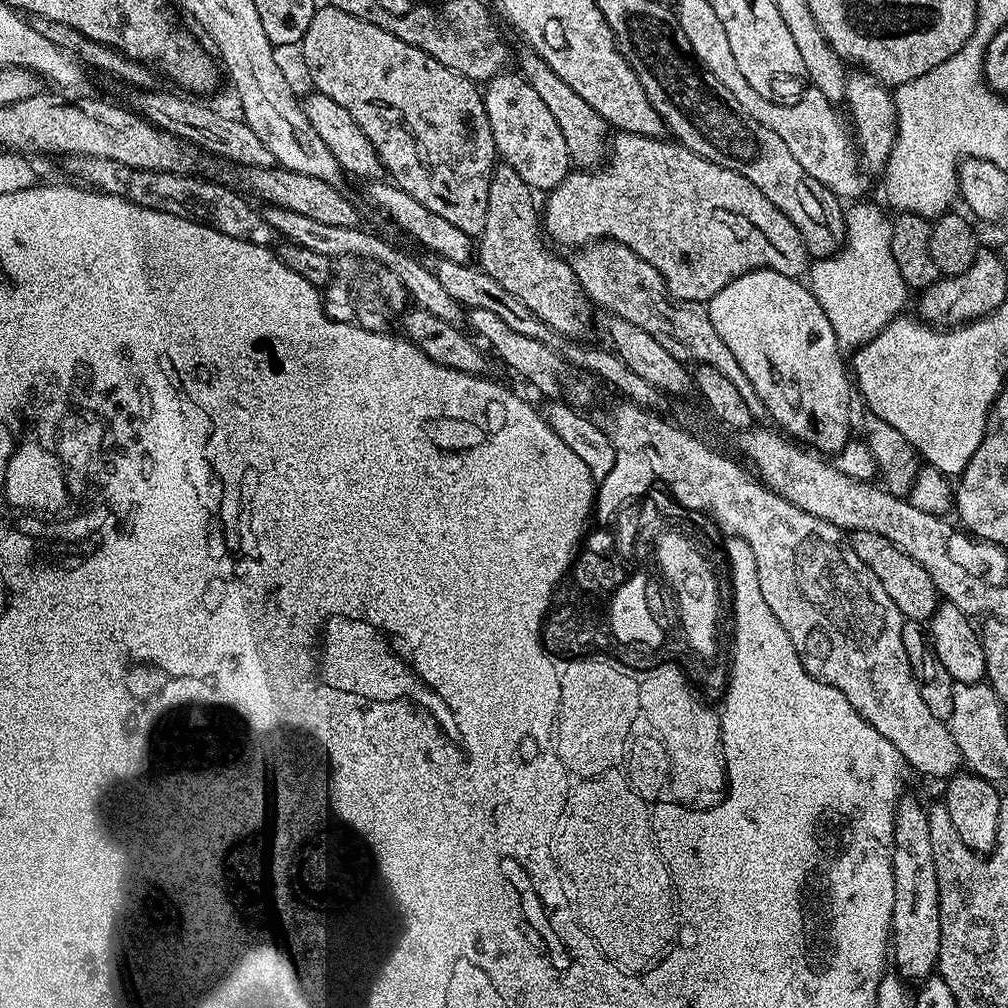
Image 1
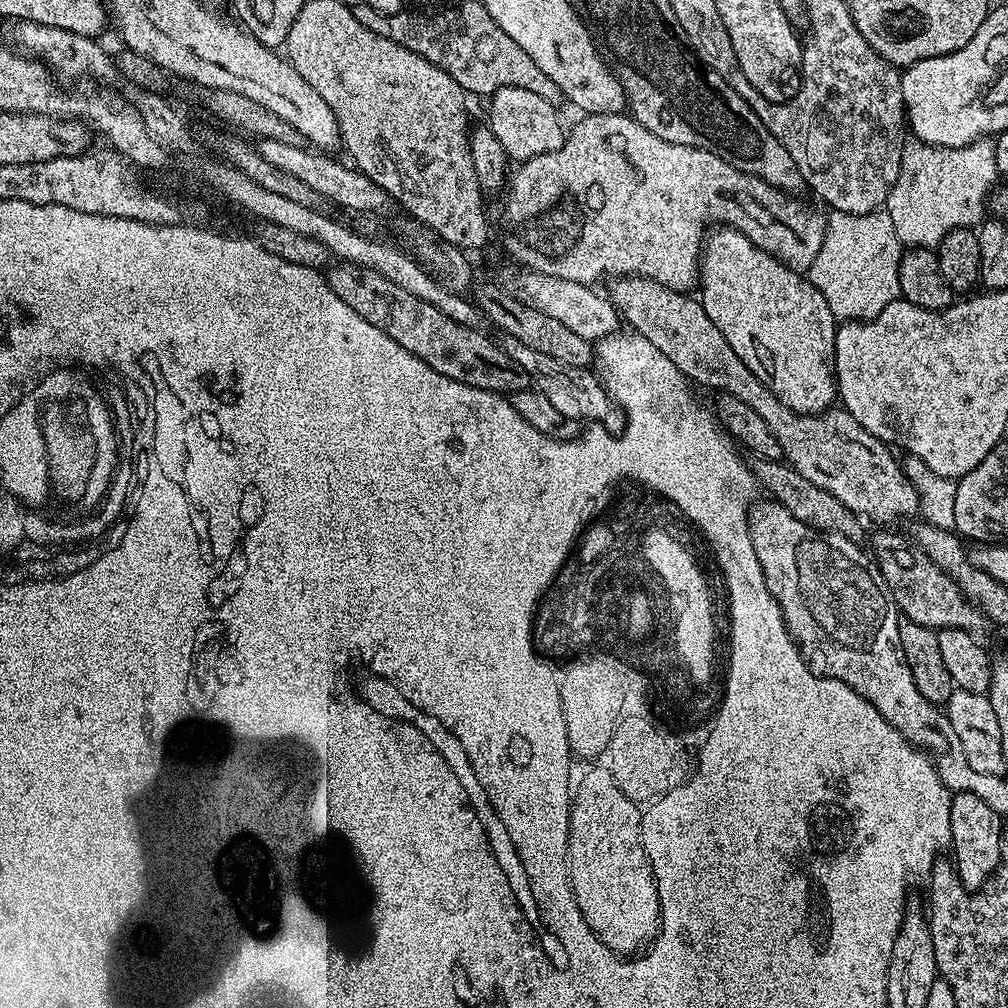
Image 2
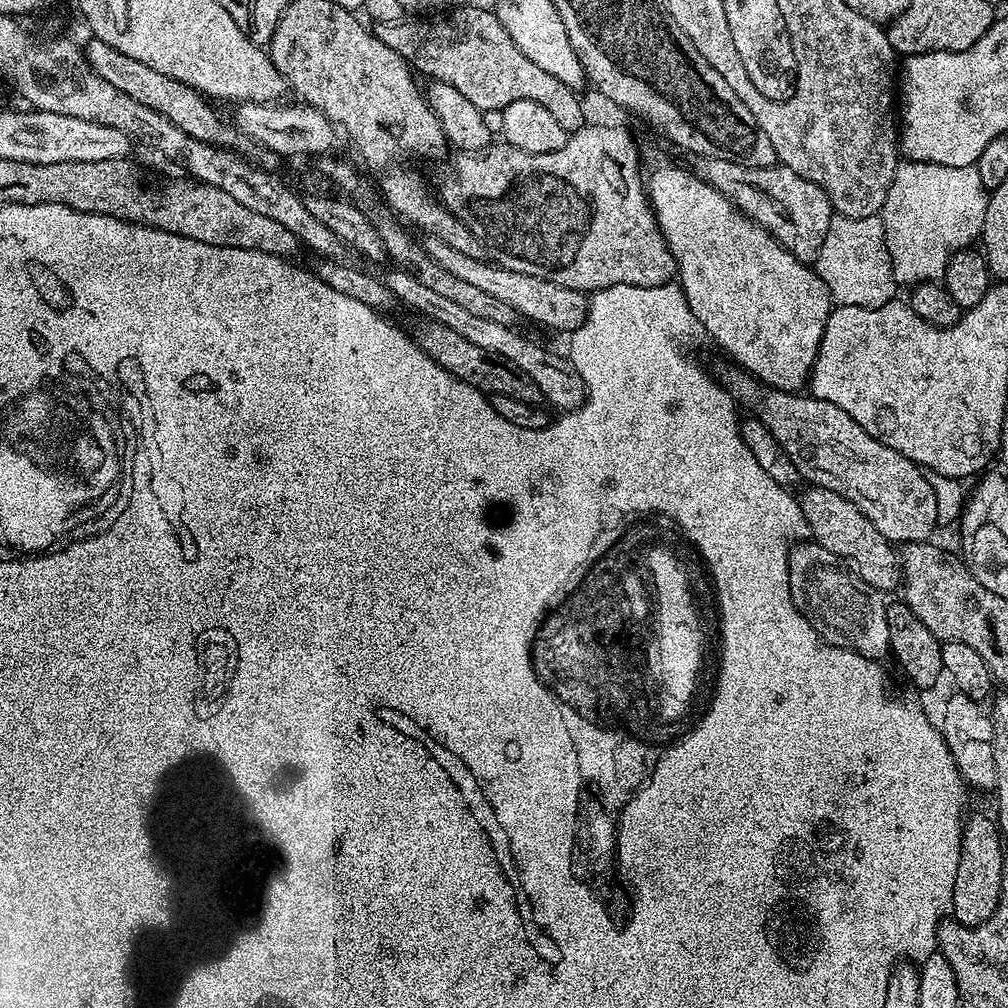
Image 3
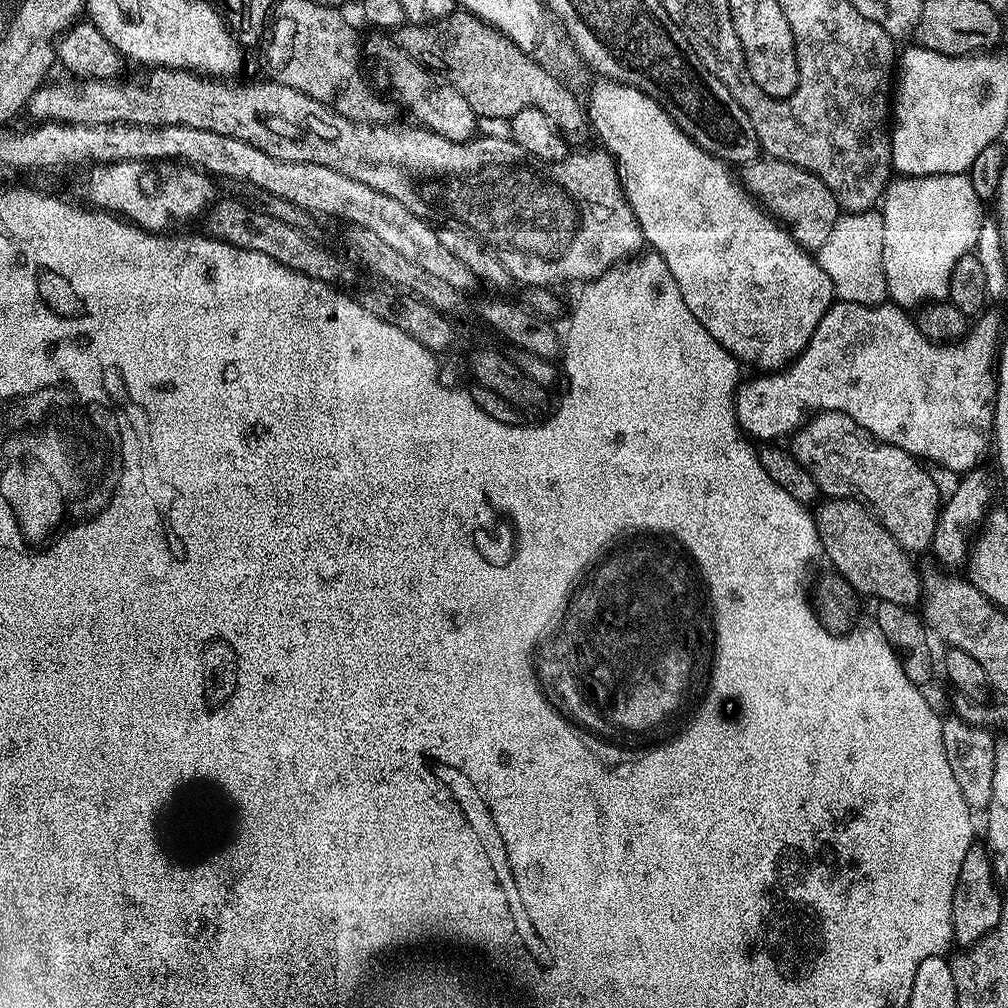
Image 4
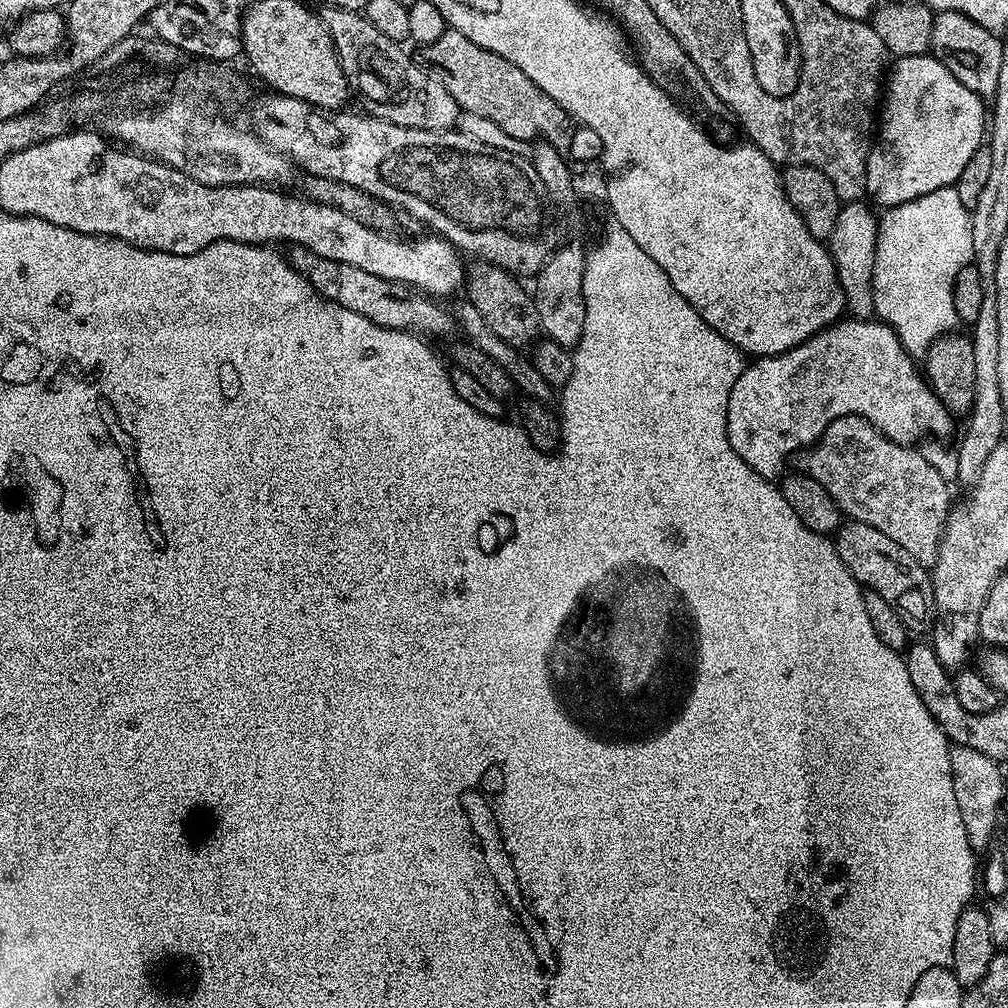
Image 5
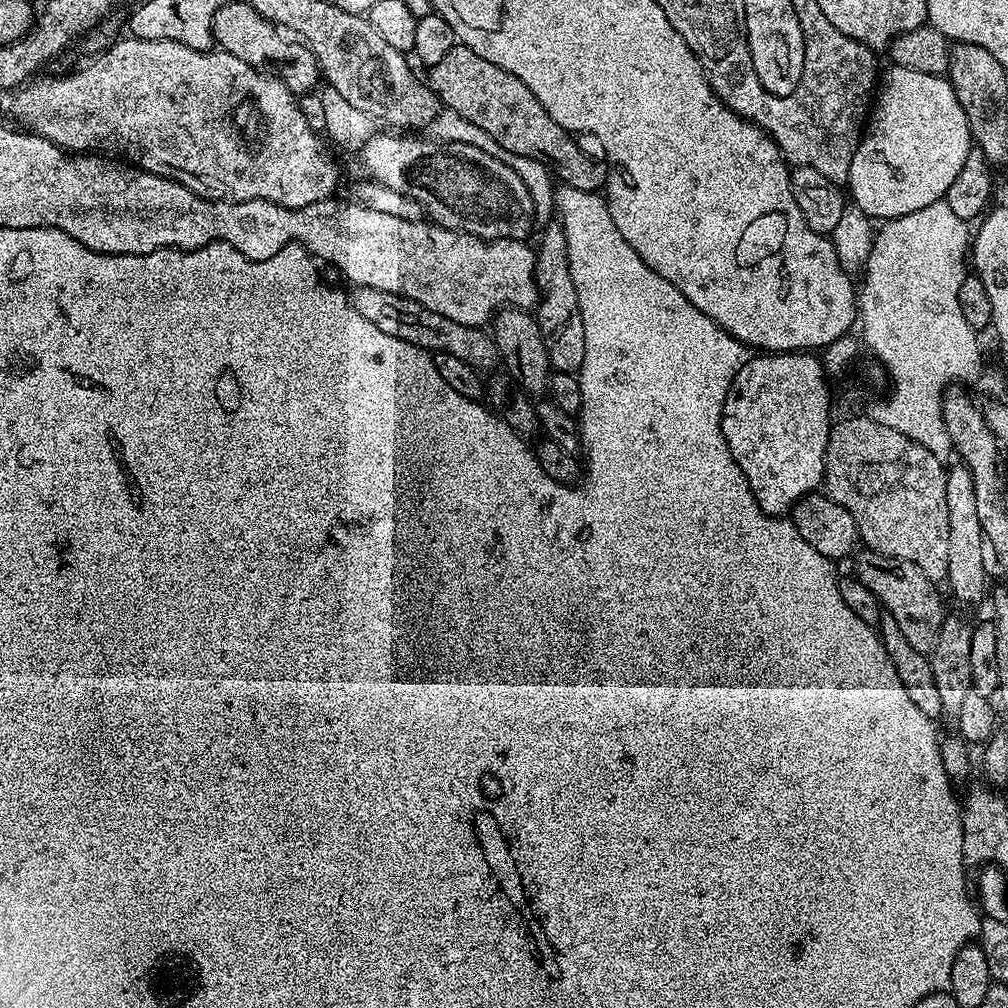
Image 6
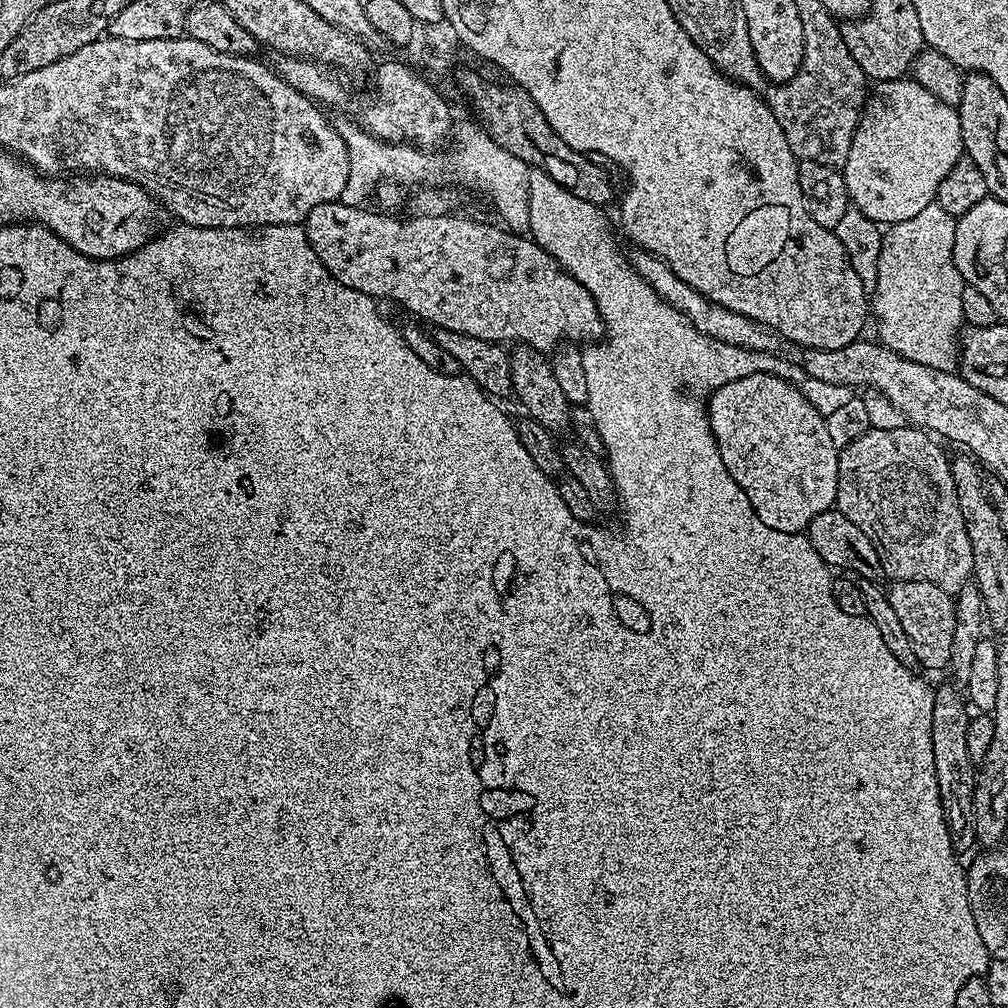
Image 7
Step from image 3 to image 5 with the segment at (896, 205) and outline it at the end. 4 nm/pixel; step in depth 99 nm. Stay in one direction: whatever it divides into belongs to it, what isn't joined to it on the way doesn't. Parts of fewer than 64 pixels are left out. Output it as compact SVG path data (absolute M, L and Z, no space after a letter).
M955 187L939 188L922 198L902 202L887 209L879 217L877 250L873 266L873 310L875 319L889 324L898 334L902 346L909 356L920 358L937 340L947 337L958 328L954 310L954 278L958 270L973 263L970 210L962 206Z

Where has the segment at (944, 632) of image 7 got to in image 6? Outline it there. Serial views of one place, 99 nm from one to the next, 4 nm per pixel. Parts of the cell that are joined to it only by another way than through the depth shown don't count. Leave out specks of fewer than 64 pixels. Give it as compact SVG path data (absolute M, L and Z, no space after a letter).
M860 550L855 553L856 569L854 575L875 594L880 602L881 609L887 615L898 622L898 630L906 637L906 642L914 646L914 650L928 654L932 647L938 642L940 628L944 625L946 613L940 596L936 593L937 585L914 562L895 560L889 556L883 556L881 552L871 550Z

